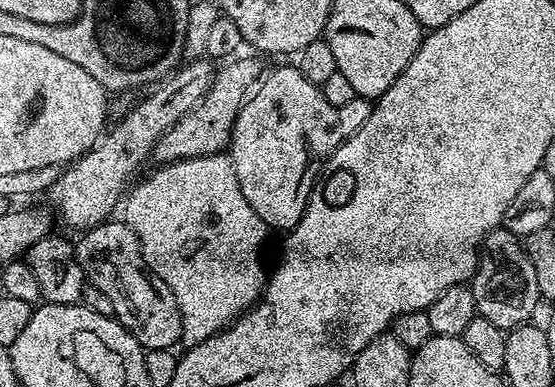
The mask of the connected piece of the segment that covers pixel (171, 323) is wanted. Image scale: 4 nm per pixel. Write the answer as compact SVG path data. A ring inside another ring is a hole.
M106 221L98 227L90 227L84 232L81 240L76 240L77 260L83 265L83 273L86 280L99 289L115 305L115 317L125 326L139 341L139 345L146 351L151 349L173 349L181 343L181 314L179 305L171 293L169 286L160 279L147 265L147 261L141 252L139 237L134 233L129 224L124 221Z

